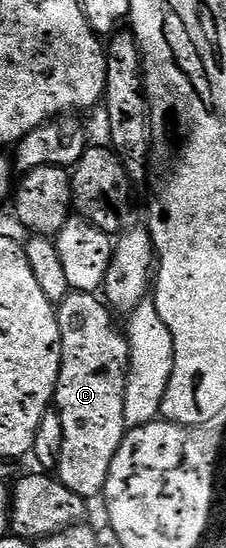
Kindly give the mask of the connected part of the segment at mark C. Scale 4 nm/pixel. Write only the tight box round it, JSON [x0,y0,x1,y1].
[55,291,129,499]

